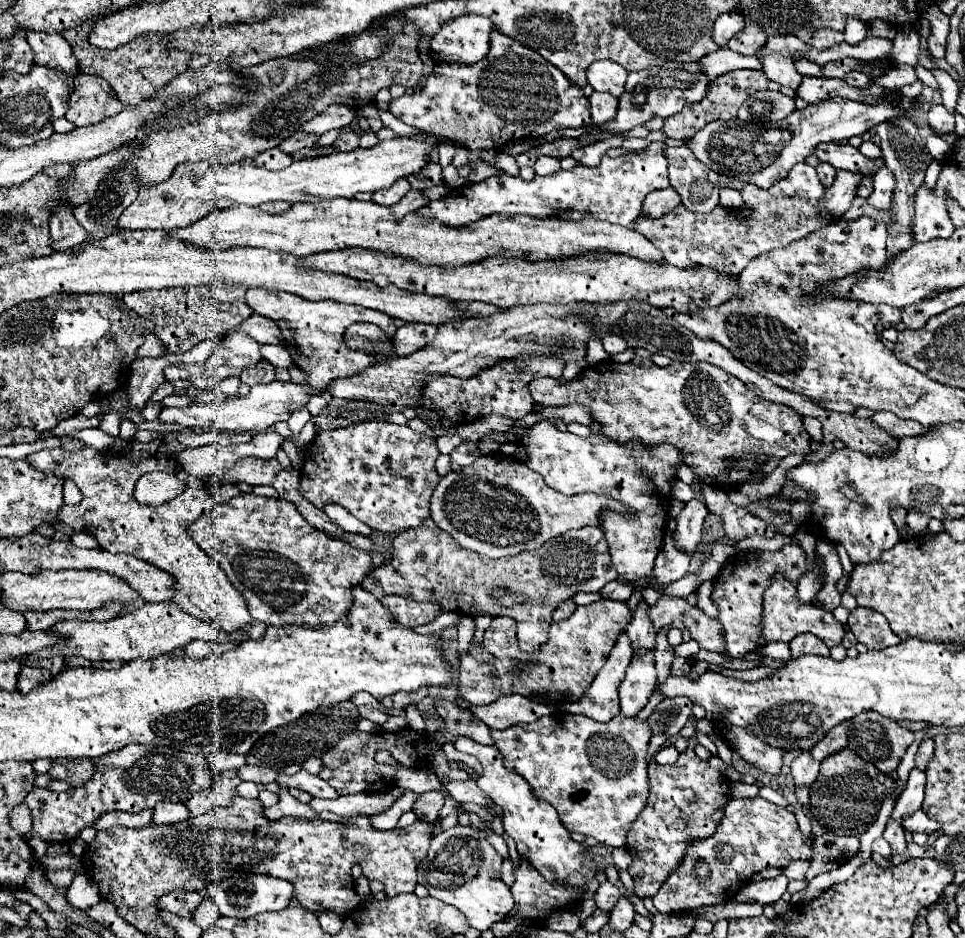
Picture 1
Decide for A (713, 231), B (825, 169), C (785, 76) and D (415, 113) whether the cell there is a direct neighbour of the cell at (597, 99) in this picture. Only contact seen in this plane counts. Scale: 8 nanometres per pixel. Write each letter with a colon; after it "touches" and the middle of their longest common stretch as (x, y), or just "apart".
A: apart
B: apart
C: apart
D: touches (590, 110)

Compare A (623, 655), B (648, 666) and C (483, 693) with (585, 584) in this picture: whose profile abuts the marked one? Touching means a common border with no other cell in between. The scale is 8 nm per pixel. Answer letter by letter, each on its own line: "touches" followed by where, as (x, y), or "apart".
A: apart
B: apart
C: touches (517, 635)

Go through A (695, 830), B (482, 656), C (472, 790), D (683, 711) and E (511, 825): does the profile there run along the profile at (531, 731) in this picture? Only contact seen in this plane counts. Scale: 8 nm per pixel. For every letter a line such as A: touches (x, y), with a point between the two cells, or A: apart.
A: touches (644, 805)
B: apart
C: apart
D: touches (648, 728)
E: touches (531, 787)

